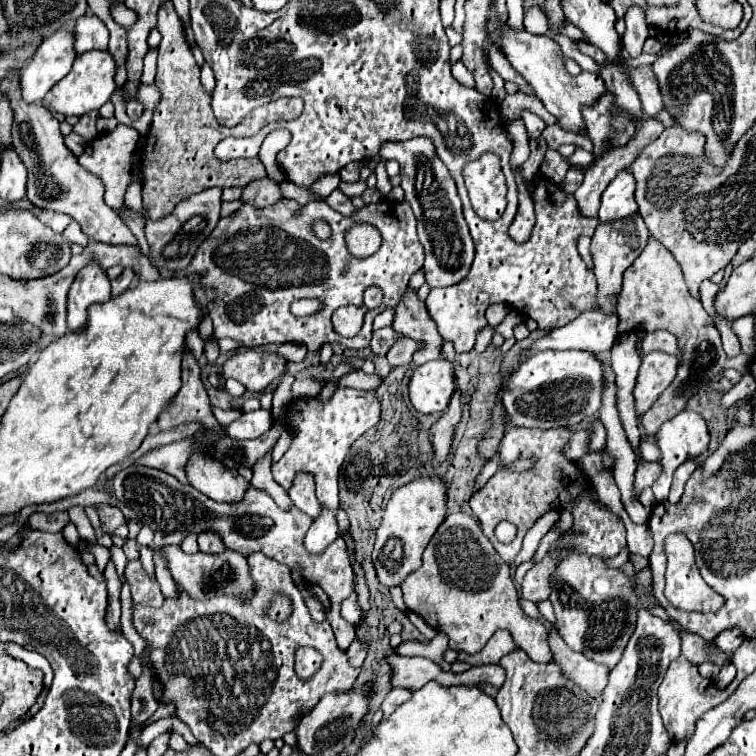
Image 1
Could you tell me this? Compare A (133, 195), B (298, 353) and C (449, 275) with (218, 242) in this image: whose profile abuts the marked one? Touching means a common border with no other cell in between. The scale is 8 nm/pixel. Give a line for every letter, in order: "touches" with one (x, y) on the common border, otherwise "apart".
A: apart
B: touches (297, 342)
C: touches (416, 230)

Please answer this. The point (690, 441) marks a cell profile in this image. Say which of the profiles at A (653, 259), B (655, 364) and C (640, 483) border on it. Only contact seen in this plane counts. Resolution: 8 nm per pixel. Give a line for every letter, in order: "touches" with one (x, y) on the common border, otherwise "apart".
A: touches (667, 420)
B: apart
C: touches (660, 473)

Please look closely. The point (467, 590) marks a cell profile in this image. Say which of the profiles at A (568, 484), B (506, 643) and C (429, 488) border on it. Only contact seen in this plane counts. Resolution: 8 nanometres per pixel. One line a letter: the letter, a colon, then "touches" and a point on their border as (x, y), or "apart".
A: touches (488, 539)
B: touches (488, 640)
C: touches (424, 549)

